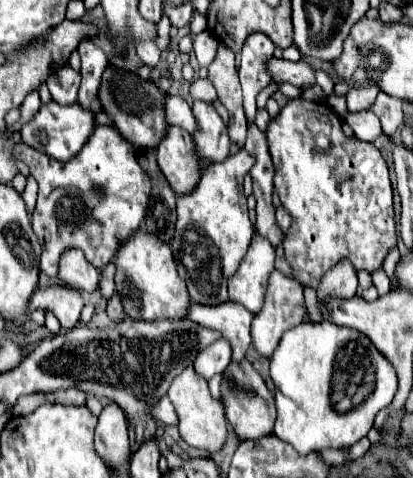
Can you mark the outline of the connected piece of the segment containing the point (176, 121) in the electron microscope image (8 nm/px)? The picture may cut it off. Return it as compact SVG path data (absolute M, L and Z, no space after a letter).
M166 94L164 96L164 114L166 114L166 122L170 126L180 126L184 130L188 130L190 134L194 132L194 116L192 116L192 110L190 106L186 104L186 100L178 98L178 96L170 96Z

